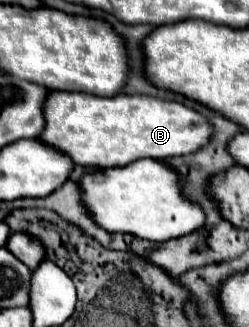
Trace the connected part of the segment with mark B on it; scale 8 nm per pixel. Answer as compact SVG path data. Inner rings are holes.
M51 91L43 103L45 127L39 141L69 155L81 167L119 167L137 159L165 159L189 155L211 137L211 125L193 109L145 95L95 97L87 93Z

